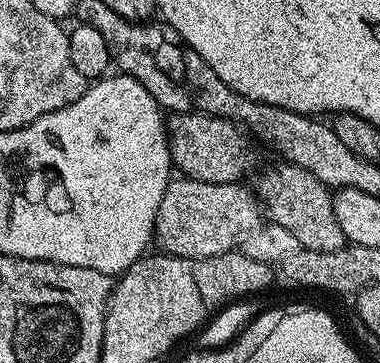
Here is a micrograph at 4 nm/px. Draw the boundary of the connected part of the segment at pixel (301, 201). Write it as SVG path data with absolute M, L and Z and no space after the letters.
M280 161L280 166L267 170L259 178L257 197L274 225L285 228L297 236L300 247L313 252L337 252L348 245L345 232L337 222L332 191L313 172L290 162Z

